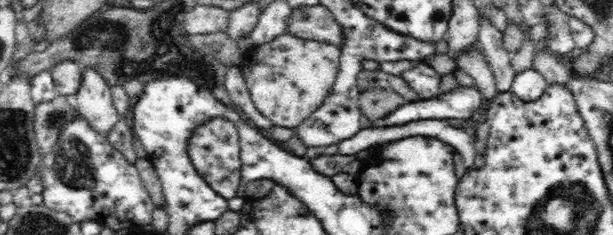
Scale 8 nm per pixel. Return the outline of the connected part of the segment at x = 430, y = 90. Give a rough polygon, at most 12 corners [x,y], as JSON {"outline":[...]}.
{"outline":[[428,64],[398,75],[420,100],[443,92],[443,77]]}

